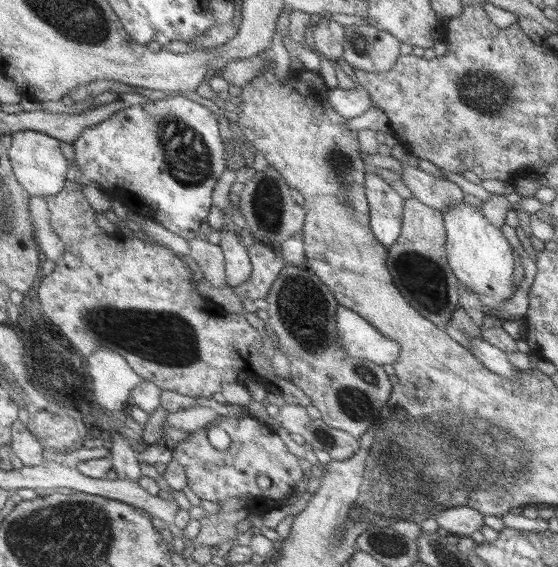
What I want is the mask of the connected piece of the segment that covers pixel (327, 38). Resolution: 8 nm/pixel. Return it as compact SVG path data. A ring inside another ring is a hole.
M322 18L313 28L315 51L329 60L344 55L344 26L336 21Z

